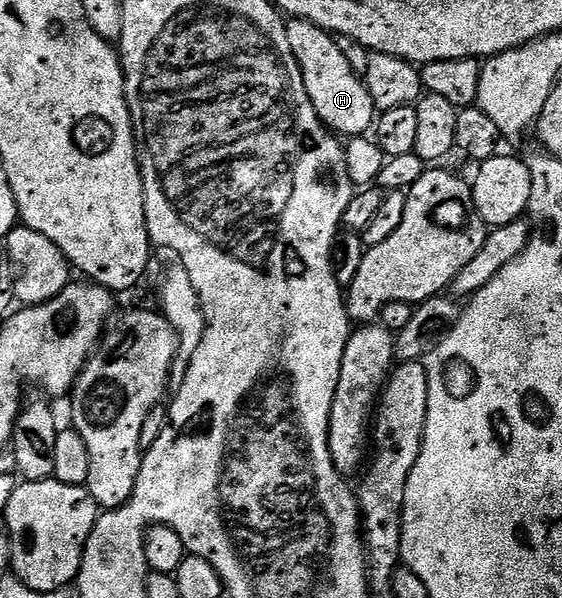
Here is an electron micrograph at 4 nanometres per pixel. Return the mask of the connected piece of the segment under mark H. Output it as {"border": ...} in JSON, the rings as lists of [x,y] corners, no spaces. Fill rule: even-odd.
{"border":[[[302,18],[287,21],[286,31],[288,44],[292,44],[292,52],[304,76],[304,88],[308,88],[312,108],[316,108],[322,125],[338,136],[365,135],[376,122],[372,96],[368,96],[366,83],[359,74],[352,72],[352,64],[344,60],[344,52],[340,52],[337,41],[327,31]]]}

